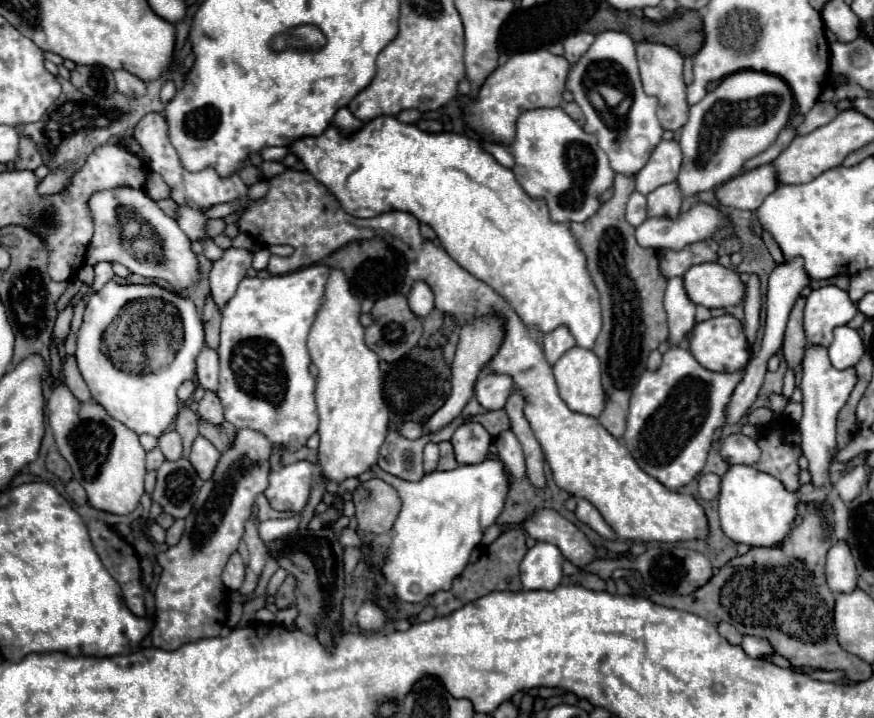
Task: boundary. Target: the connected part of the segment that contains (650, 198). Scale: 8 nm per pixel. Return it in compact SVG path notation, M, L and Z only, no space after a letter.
M677 182L655 188L651 194L647 194L647 204L649 204L649 216L675 218L681 210L681 190Z

